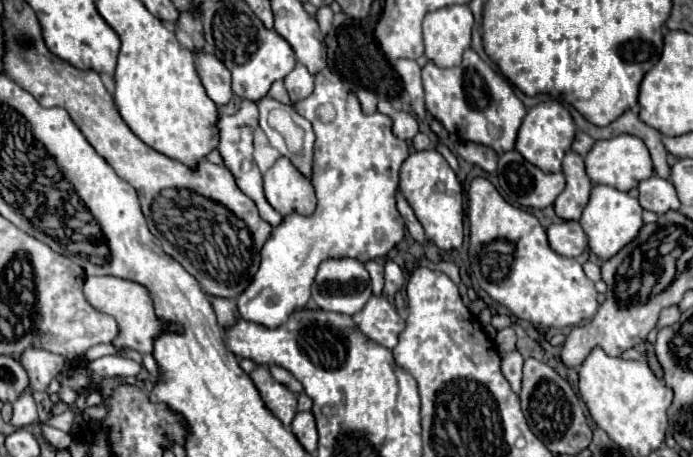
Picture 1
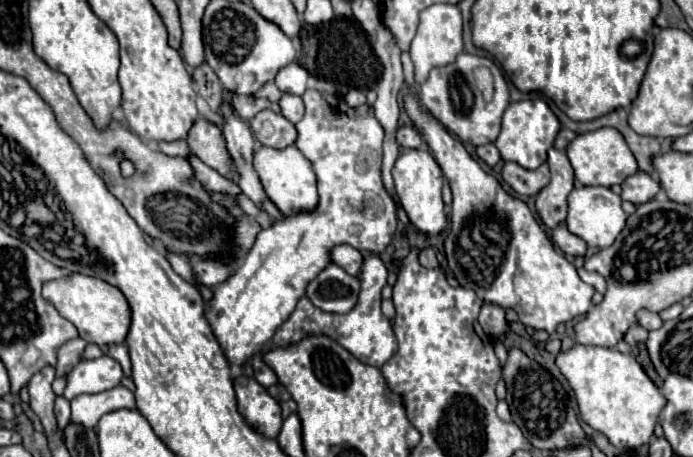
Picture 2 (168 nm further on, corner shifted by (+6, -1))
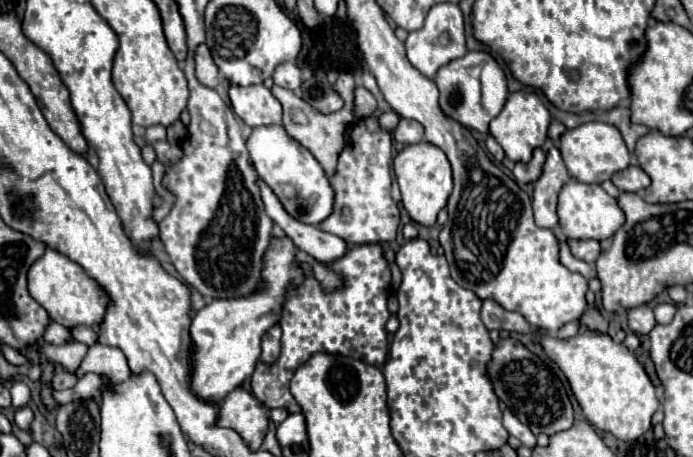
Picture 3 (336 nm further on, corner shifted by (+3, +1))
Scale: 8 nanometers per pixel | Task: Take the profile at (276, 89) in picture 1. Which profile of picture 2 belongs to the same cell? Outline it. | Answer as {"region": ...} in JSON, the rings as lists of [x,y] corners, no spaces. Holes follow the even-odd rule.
{"region":[[[234,94],[232,98],[232,108],[242,120],[252,120],[260,110],[270,108],[270,100],[266,98],[256,98],[256,96],[244,96],[244,94]]]}

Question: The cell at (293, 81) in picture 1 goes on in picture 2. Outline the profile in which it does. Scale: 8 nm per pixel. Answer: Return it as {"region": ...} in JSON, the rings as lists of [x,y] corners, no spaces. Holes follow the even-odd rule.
{"region":[[[292,62],[292,64],[284,66],[284,68],[276,74],[276,86],[278,86],[282,92],[302,96],[304,90],[306,90],[306,78],[308,78],[308,72],[306,72],[300,64]]]}

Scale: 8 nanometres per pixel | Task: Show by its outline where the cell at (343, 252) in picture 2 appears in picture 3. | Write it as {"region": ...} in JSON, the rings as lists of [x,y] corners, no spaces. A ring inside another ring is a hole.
{"region":[[[259,178],[257,184],[259,184],[259,190],[261,190],[261,200],[265,204],[267,216],[283,228],[283,232],[295,242],[295,246],[299,250],[311,254],[313,258],[317,258],[319,262],[325,262],[325,264],[333,264],[335,260],[339,260],[347,254],[349,248],[347,248],[343,238],[329,234],[329,232],[323,232],[317,226],[295,220],[293,216],[287,214],[287,210],[281,206],[279,198],[263,182],[263,178]]]}

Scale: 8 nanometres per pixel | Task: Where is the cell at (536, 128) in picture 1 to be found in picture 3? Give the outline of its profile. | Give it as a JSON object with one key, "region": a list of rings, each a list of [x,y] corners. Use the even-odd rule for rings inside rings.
{"region":[[[515,92],[507,98],[501,114],[491,122],[489,134],[501,144],[505,150],[505,156],[513,162],[529,162],[531,154],[535,148],[543,146],[547,140],[547,130],[549,124],[553,122],[549,110],[543,106],[541,98],[537,94],[527,94],[527,92]]]}

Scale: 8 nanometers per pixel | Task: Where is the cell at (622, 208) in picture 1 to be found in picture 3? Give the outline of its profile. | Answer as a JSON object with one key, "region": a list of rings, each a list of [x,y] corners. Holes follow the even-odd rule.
{"region":[[[569,180],[561,188],[557,214],[559,214],[559,226],[567,238],[607,240],[625,224],[625,214],[613,196],[609,196],[599,184],[583,184],[577,180]]]}

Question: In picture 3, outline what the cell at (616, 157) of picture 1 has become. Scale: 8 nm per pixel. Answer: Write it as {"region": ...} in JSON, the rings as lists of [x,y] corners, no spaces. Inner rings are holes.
{"region":[[[587,122],[573,130],[567,130],[559,140],[559,150],[565,160],[565,166],[573,178],[587,184],[603,184],[611,180],[613,174],[629,166],[629,150],[621,138],[621,132],[613,124],[605,122]]]}

